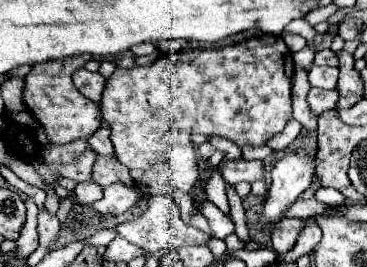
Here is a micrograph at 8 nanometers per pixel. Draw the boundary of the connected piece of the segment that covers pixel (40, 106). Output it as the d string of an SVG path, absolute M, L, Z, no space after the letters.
M83 54L55 62L43 62L33 66L31 72L25 76L25 106L33 114L33 118L43 126L51 144L67 144L79 138L87 140L91 134L97 132L97 126L101 126L101 106L89 102L79 90L75 90L71 78L73 70L83 68L87 60L89 58Z

